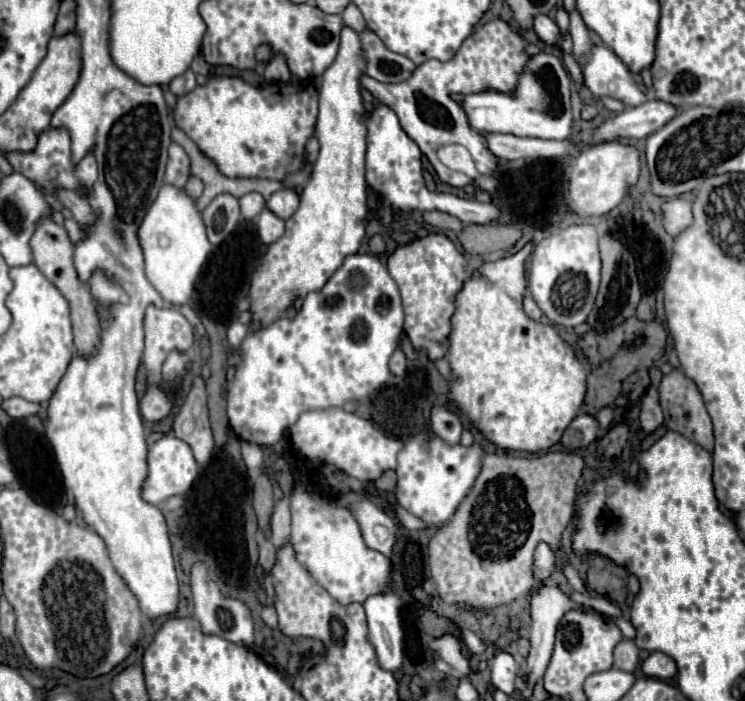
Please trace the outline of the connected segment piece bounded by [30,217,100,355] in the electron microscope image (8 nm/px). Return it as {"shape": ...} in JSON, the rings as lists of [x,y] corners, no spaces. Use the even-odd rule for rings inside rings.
{"shape":[[[50,217],[40,219],[40,223],[36,225],[36,231],[30,239],[30,247],[32,247],[32,255],[34,255],[34,263],[38,265],[38,269],[46,275],[46,279],[68,299],[70,303],[70,319],[72,319],[72,329],[74,329],[74,345],[76,351],[80,355],[90,355],[96,351],[96,345],[100,343],[100,321],[96,317],[96,309],[94,309],[94,301],[90,295],[90,289],[84,287],[78,277],[76,277],[76,269],[72,265],[72,243],[68,239],[68,233],[62,225],[54,223]]]}

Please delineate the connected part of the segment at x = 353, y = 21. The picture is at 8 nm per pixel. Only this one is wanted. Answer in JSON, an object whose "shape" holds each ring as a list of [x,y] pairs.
{"shape":[[[350,3],[350,5],[348,5],[348,9],[342,13],[342,19],[344,19],[344,25],[346,25],[346,27],[350,27],[350,29],[354,29],[356,33],[360,33],[362,29],[366,29],[362,15],[358,13],[356,5],[352,5],[352,3]]]}

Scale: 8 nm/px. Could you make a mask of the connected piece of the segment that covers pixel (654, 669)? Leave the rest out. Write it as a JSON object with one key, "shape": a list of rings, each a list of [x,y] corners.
{"shape":[[[656,651],[656,653],[650,653],[648,659],[642,663],[642,673],[660,681],[668,681],[668,679],[674,679],[676,675],[676,663],[668,655]]]}

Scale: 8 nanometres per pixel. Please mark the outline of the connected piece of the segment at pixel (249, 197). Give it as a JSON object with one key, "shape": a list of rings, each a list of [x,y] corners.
{"shape":[[[246,193],[240,197],[240,207],[242,207],[242,219],[252,221],[266,207],[266,199],[260,193]]]}

